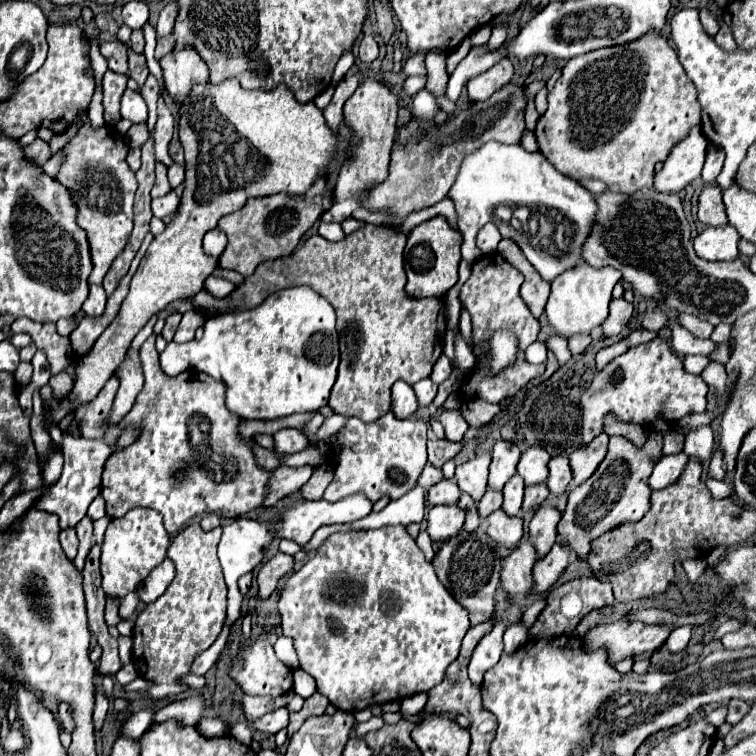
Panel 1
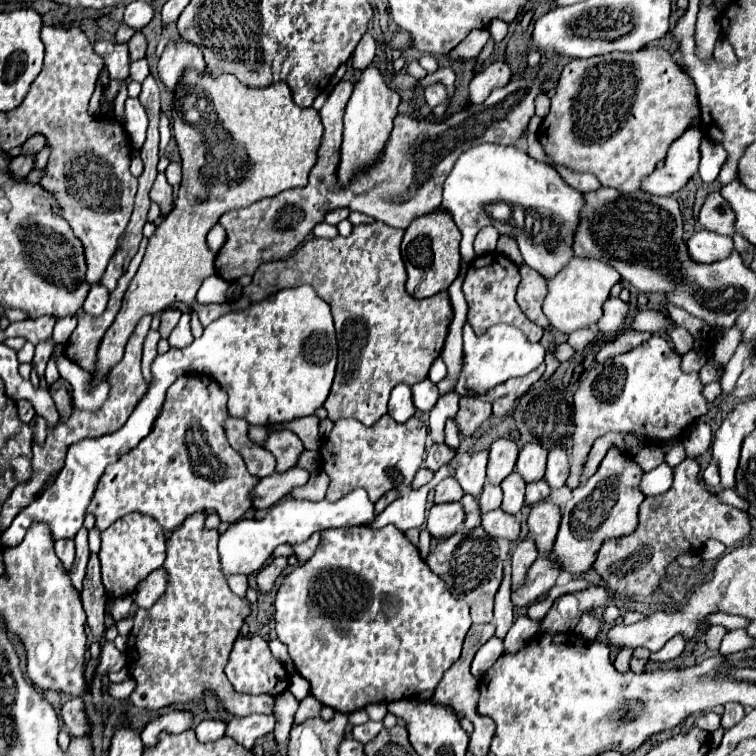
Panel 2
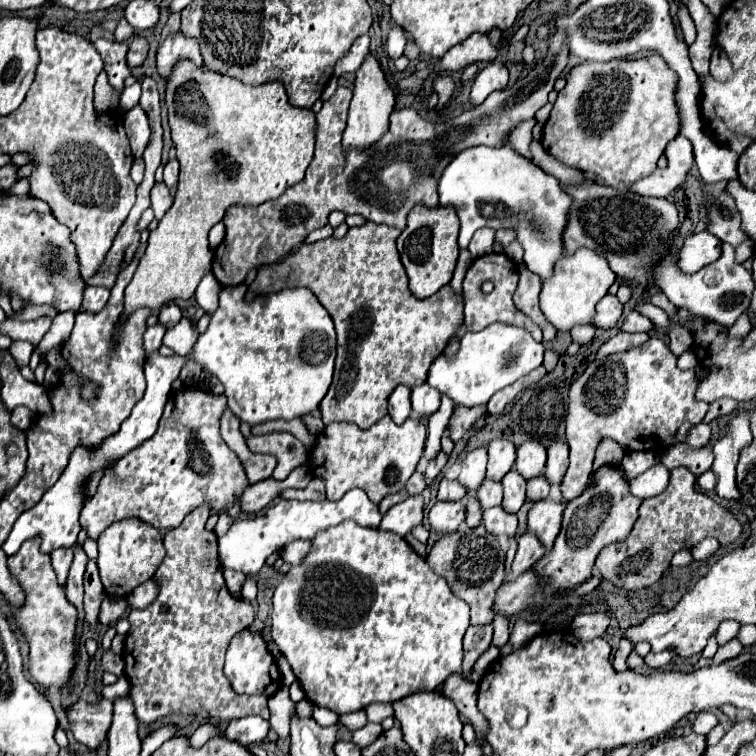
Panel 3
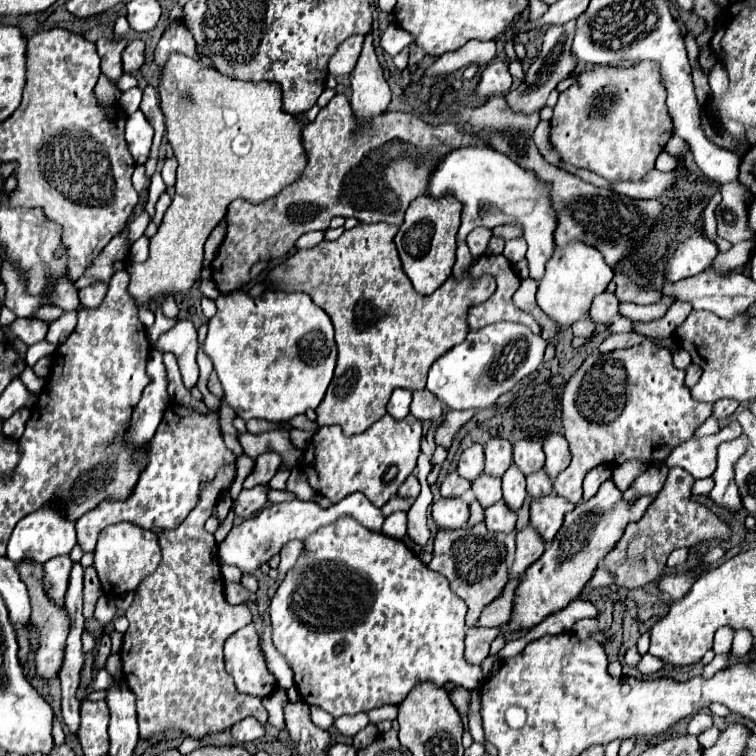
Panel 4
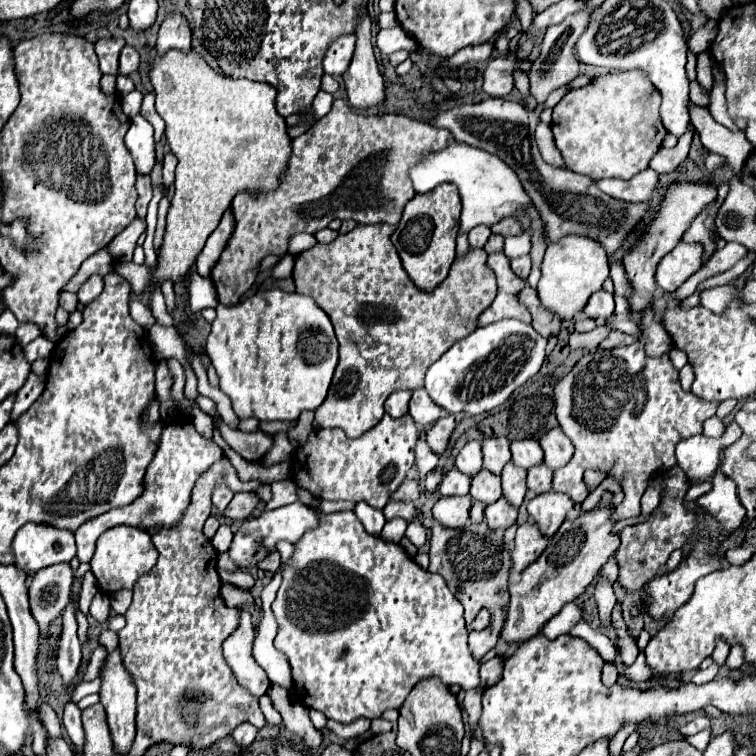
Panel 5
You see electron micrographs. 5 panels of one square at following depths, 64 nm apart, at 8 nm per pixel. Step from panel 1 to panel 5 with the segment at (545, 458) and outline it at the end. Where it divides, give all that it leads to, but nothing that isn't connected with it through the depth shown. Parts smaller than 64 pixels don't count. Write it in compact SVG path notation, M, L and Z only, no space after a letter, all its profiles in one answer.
M526 438L526 440L514 440L512 442L512 462L524 470L532 468L532 466L540 466L544 460L540 442L534 438Z

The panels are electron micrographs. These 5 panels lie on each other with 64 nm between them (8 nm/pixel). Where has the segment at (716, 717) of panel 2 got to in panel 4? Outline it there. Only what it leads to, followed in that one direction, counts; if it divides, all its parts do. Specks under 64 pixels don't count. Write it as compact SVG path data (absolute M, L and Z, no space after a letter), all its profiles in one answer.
M700 712L700 714L696 714L696 716L692 718L692 722L688 724L688 734L698 736L698 734L702 734L704 730L708 730L712 724L714 724L714 722L712 722L712 714Z

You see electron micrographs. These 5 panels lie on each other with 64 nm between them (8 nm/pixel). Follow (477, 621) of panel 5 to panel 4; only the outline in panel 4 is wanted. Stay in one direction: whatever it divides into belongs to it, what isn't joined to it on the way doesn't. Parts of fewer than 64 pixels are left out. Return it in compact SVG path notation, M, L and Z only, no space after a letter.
M510 580L500 596L488 604L480 616L480 624L482 626L502 626L510 620L512 616L512 606L514 606L514 598L516 598L516 586L520 584L520 580Z

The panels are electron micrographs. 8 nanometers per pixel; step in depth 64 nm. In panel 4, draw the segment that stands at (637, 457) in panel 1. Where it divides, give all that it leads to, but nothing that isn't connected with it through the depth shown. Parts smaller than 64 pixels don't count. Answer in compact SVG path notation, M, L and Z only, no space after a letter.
M608 478L602 482L596 496L582 500L574 506L574 510L566 512L564 524L552 542L552 552L544 552L540 560L536 560L524 574L518 590L516 590L516 608L510 620L512 630L530 630L540 624L546 616L562 610L572 602L584 588L584 584L592 578L596 566L612 550L612 546L624 536L628 524L640 520L654 500L652 496L642 496L635 502L622 498L618 486Z

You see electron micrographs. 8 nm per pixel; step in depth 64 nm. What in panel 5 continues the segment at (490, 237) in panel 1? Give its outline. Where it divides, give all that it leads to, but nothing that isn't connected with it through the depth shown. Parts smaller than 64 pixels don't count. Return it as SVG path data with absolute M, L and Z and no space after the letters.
M476 226L468 232L468 242L470 242L470 248L484 248L488 236L490 236L490 228L488 226Z

